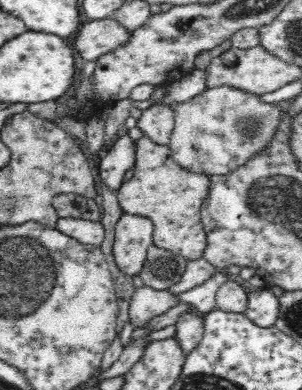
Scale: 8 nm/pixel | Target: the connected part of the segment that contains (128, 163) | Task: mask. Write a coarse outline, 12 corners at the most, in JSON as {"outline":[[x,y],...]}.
{"outline":[[128,134],[94,162],[98,187],[116,193],[135,164],[136,146]]}

